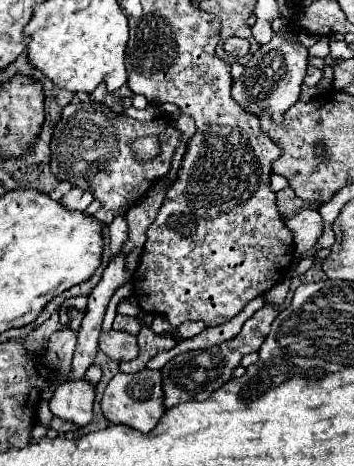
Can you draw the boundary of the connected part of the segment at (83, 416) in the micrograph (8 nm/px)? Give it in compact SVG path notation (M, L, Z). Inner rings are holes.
M70 380L56 388L50 410L62 420L70 420L78 426L86 426L92 420L92 406L96 398L96 386L86 380Z

